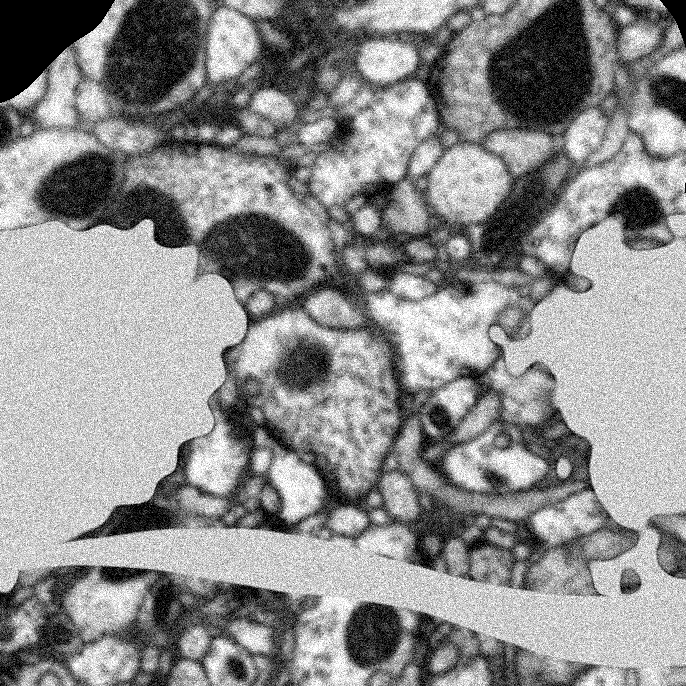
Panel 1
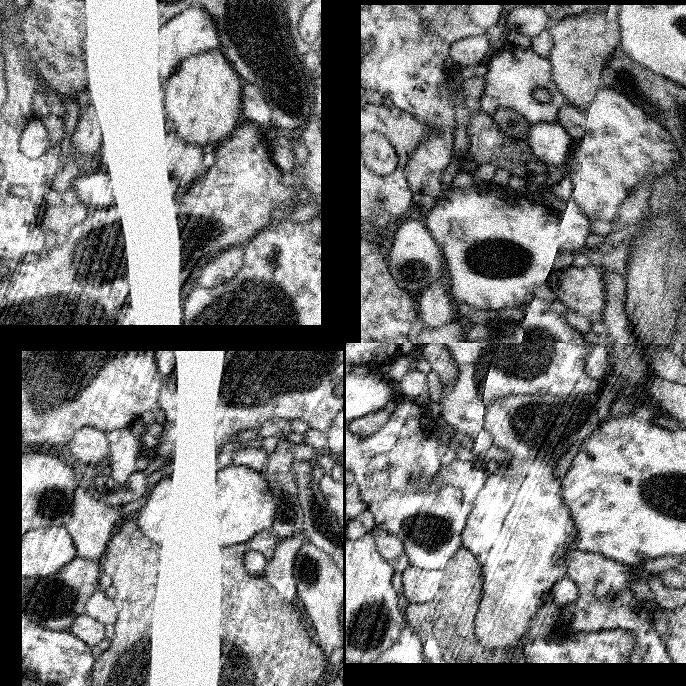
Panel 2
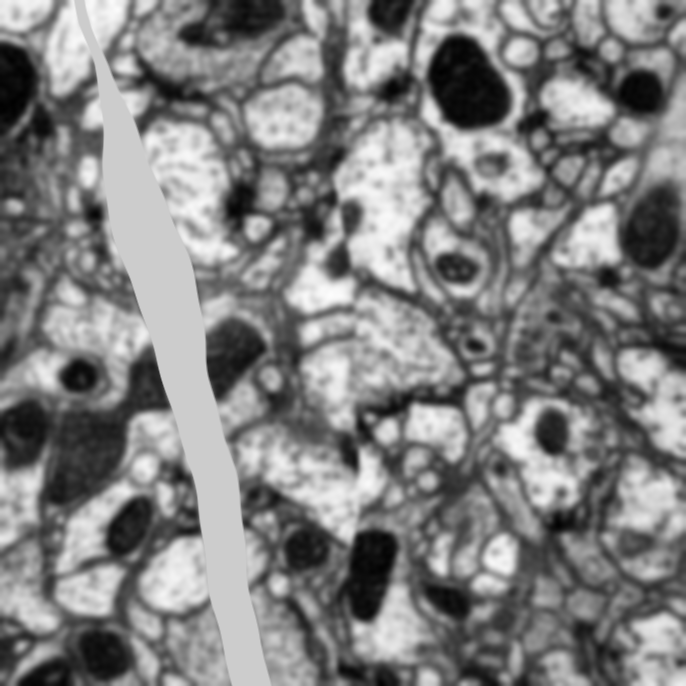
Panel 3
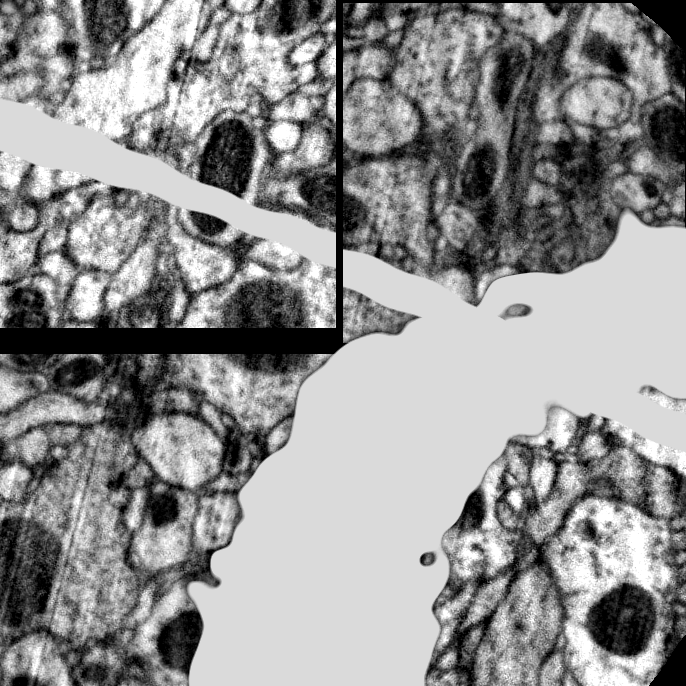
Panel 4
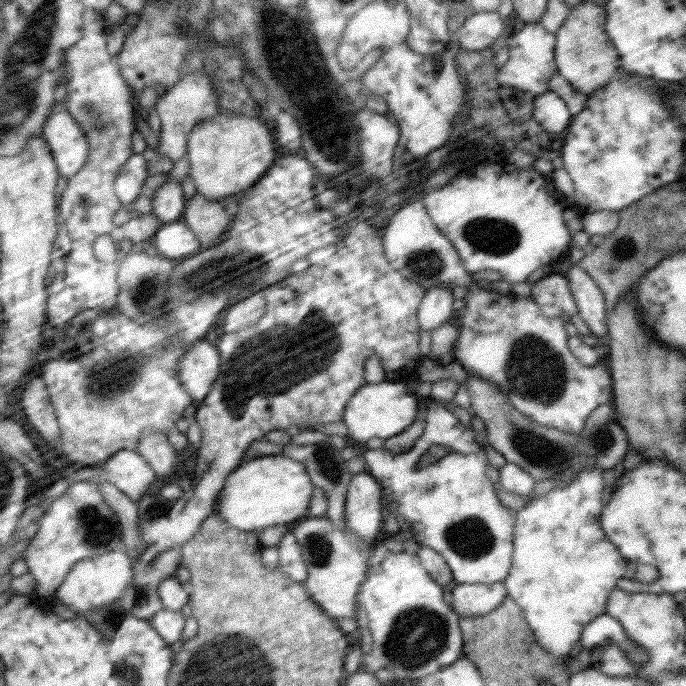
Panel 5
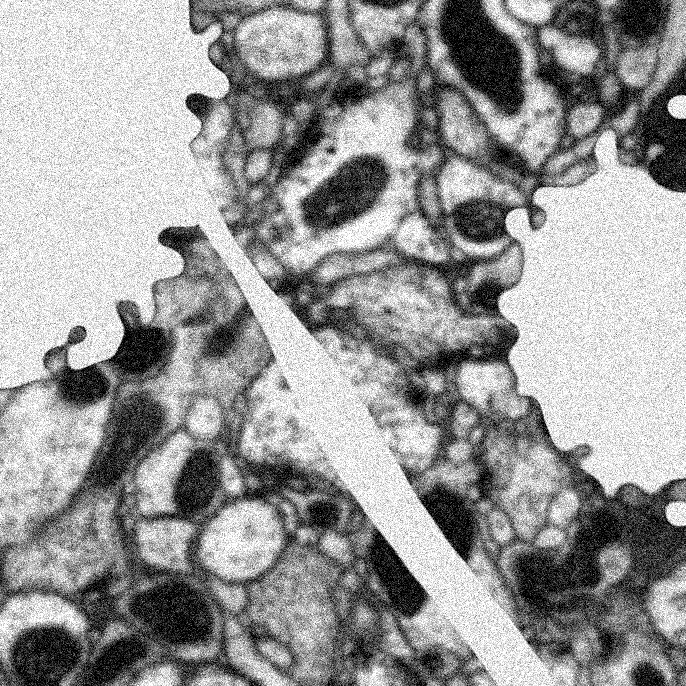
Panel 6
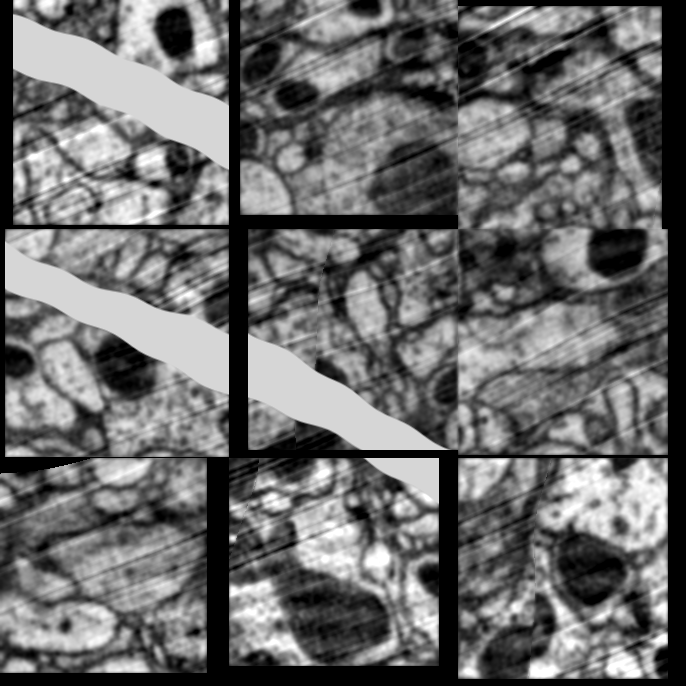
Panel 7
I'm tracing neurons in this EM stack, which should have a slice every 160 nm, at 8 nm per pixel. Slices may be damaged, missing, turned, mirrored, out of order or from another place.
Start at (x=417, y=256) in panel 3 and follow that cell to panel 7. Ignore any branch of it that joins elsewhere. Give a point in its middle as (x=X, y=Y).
(x=255, y=285)

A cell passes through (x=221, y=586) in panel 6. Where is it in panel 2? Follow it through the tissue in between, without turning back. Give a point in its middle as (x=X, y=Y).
(x=125, y=447)

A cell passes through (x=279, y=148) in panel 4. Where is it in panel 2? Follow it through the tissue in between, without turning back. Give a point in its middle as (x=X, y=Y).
(x=104, y=190)

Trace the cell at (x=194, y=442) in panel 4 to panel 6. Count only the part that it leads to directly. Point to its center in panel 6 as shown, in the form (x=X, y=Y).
(x=243, y=541)

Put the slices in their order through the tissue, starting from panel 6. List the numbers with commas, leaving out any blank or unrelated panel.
6, 3, 1, 7, 2, 5, 4

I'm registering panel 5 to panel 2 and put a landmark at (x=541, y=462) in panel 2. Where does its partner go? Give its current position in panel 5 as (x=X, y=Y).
(x=570, y=500)

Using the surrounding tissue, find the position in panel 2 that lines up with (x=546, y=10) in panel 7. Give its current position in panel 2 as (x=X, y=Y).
(x=308, y=172)

